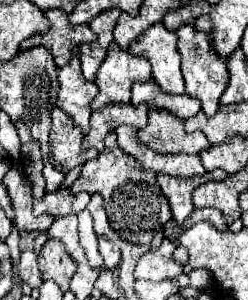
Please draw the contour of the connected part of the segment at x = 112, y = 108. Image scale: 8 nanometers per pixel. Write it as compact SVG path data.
M107 105L99 111L93 111L91 115L91 131L85 135L85 147L95 147L97 151L103 149L103 139L109 131L113 131L117 125L127 123L137 129L143 129L147 125L147 105Z

